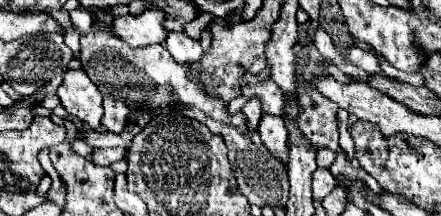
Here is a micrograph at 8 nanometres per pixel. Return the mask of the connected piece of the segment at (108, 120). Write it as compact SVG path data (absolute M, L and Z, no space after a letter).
M104 97L104 115L102 115L102 125L112 131L112 133L122 133L124 123L126 123L128 107L122 99L116 97Z

